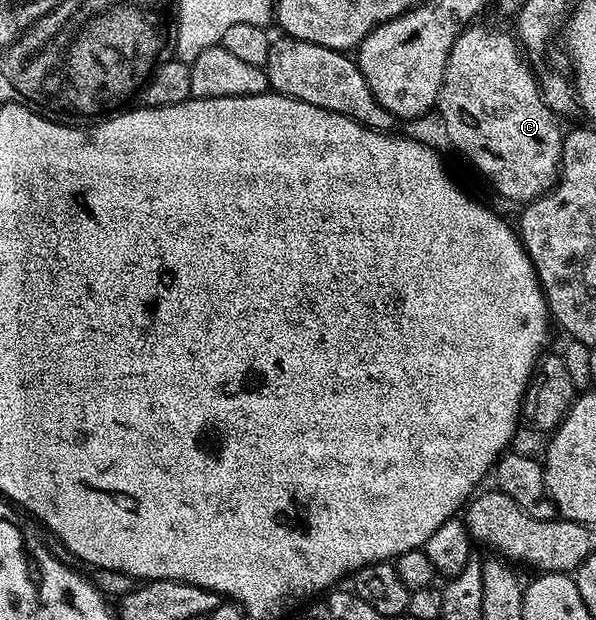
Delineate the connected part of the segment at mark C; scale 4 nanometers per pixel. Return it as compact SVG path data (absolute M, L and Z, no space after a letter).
M469 25L461 31L450 49L450 57L446 57L446 73L442 81L440 102L438 104L440 119L444 122L444 131L448 134L449 141L488 178L489 185L492 186L502 198L509 199L510 202L517 203L517 205L533 203L538 197L545 195L547 191L553 190L558 182L558 176L560 174L560 154L562 153L562 145L564 144L564 135L559 127L561 124L558 122L558 116L554 113L550 113L550 109L546 109L546 101L542 101L542 93L540 92L538 81L532 72L532 66L529 65L515 34L508 32L507 35L506 32L499 31L496 27L476 26L480 25Z

